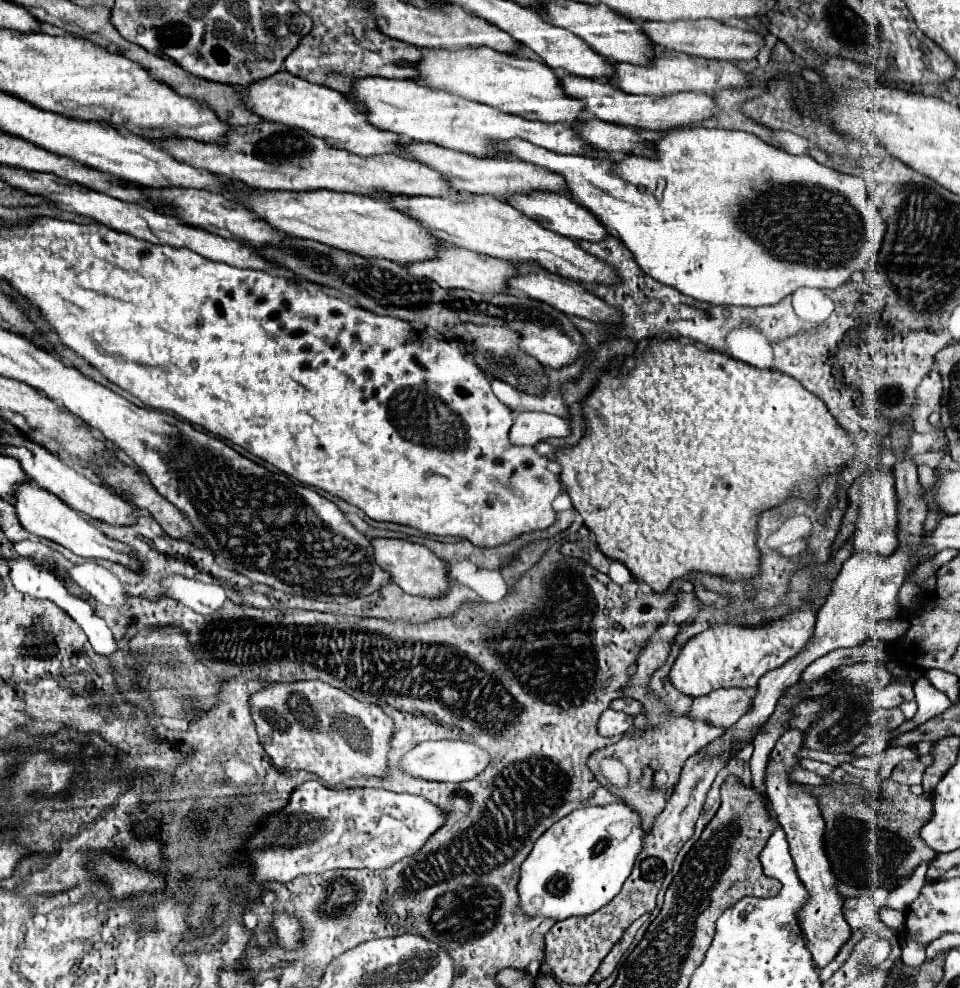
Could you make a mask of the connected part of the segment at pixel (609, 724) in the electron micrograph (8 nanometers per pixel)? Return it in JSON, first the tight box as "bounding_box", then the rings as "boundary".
{"bounding_box":[598,709,634,737],"boundary":[[[606,709],[600,717],[600,725],[598,731],[604,737],[614,737],[614,735],[624,735],[628,731],[634,729],[634,719],[626,713],[614,711],[614,709]]]}

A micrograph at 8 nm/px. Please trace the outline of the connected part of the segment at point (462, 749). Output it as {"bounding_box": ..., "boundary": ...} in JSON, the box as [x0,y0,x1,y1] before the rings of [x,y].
{"bounding_box":[402,741,490,783],"boundary":[[[424,741],[404,755],[402,769],[406,773],[410,773],[414,777],[422,777],[422,779],[462,783],[462,781],[470,781],[476,775],[480,775],[488,767],[488,763],[490,763],[488,751],[480,749],[474,743],[468,743],[468,741]]]}

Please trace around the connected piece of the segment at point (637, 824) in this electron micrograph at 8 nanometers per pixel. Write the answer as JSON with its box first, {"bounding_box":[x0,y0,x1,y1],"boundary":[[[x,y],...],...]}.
{"bounding_box":[518,803,644,921],"boundary":[[[626,803],[576,809],[556,821],[536,841],[520,869],[518,895],[524,913],[560,921],[602,909],[630,877],[644,835],[640,815]]]}

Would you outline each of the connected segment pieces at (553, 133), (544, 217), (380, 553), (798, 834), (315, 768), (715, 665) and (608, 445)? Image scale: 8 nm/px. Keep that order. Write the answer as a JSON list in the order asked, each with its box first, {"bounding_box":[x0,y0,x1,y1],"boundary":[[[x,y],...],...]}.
[{"bounding_box":[350,77,600,157],"boundary":[[[368,77],[368,81],[356,81],[356,97],[350,99],[360,101],[368,109],[368,119],[378,129],[400,133],[410,141],[434,143],[474,157],[500,157],[502,153],[494,149],[494,143],[514,137],[526,139],[556,153],[600,157],[600,153],[590,143],[586,143],[570,125],[540,125],[540,121],[528,121],[524,117],[488,107],[484,103],[462,99],[446,91],[434,91],[410,79],[400,81]]]},{"bounding_box":[510,193,610,243],"boundary":[[[530,193],[530,195],[516,195],[516,197],[510,197],[510,205],[516,207],[520,213],[524,213],[526,217],[534,219],[536,223],[544,225],[546,229],[558,233],[558,235],[564,235],[568,239],[582,239],[582,241],[590,241],[590,243],[598,243],[598,241],[604,241],[610,233],[608,229],[600,223],[600,219],[590,213],[586,207],[578,205],[576,201],[572,201],[570,197],[566,195],[556,195],[556,193]]]},{"bounding_box":[372,539,448,599],"boundary":[[[372,539],[376,563],[392,575],[392,581],[400,585],[408,595],[438,599],[448,593],[448,567],[428,547],[402,541],[402,539]]]},{"bounding_box":[764,729,850,967],"boundary":[[[798,729],[786,731],[776,741],[776,745],[770,753],[770,761],[766,765],[764,785],[766,785],[766,795],[772,803],[772,811],[776,813],[778,823],[782,825],[782,829],[786,833],[786,839],[790,845],[790,855],[796,865],[796,873],[808,891],[808,901],[796,913],[798,925],[802,929],[802,937],[806,941],[806,949],[812,953],[816,967],[826,967],[836,957],[840,947],[850,939],[850,927],[842,917],[844,899],[840,897],[840,893],[836,889],[838,879],[832,873],[830,859],[824,851],[824,819],[822,819],[822,813],[818,807],[818,797],[808,789],[794,787],[794,781],[788,777],[790,771],[800,761],[798,753],[802,749],[802,743],[804,743],[804,735]]]},{"bounding_box":[252,681,394,787],"boundary":[[[298,681],[298,683],[272,683],[252,695],[252,717],[260,743],[280,769],[304,769],[316,773],[330,787],[344,787],[352,777],[380,777],[388,773],[386,755],[390,751],[390,739],[394,733],[394,721],[374,703],[362,703],[342,689],[336,689],[322,681]]]},{"bounding_box":[670,579,832,697],"boundary":[[[820,579],[814,583],[814,587],[818,587],[816,591],[818,599],[814,603],[802,605],[802,611],[792,613],[778,623],[768,623],[756,629],[724,623],[724,625],[710,627],[708,631],[690,639],[680,651],[674,667],[670,669],[672,685],[684,695],[692,695],[692,697],[708,695],[710,691],[722,687],[740,687],[740,689],[756,687],[758,679],[766,671],[784,665],[790,657],[800,653],[806,641],[812,637],[812,629],[816,625],[816,609],[826,601],[828,593],[832,591],[832,581]]]},{"bounding_box":[558,339,858,593],"boundary":[[[652,339],[652,341],[648,341],[646,347],[644,347],[644,351],[634,355],[634,361],[636,361],[636,367],[634,367],[630,373],[622,373],[620,367],[612,367],[610,373],[604,373],[604,375],[602,375],[598,387],[596,387],[596,389],[588,395],[588,399],[584,401],[584,417],[586,417],[588,433],[582,437],[582,441],[580,441],[576,447],[564,447],[564,449],[558,451],[558,463],[560,463],[560,467],[562,467],[562,475],[560,475],[560,477],[562,477],[564,487],[568,489],[568,495],[570,495],[570,499],[572,499],[572,505],[574,505],[576,511],[580,513],[584,525],[586,525],[586,527],[590,529],[590,533],[594,535],[594,541],[596,541],[598,549],[600,549],[606,557],[610,557],[610,559],[620,561],[622,565],[626,565],[628,571],[630,571],[636,579],[648,583],[648,585],[652,587],[654,593],[666,593],[668,587],[670,587],[670,583],[672,583],[674,579],[682,579],[682,577],[686,577],[688,573],[694,573],[694,571],[696,571],[696,573],[720,575],[720,577],[724,577],[724,579],[728,579],[728,581],[746,581],[746,579],[754,579],[754,577],[760,573],[760,551],[758,551],[758,545],[756,545],[756,539],[758,539],[758,519],[760,519],[760,515],[762,515],[766,509],[774,509],[774,507],[778,507],[778,505],[784,505],[790,497],[804,499],[808,505],[812,505],[812,503],[816,501],[818,485],[822,483],[822,479],[828,477],[828,475],[840,473],[840,471],[842,471],[848,463],[852,463],[852,459],[856,457],[858,449],[856,449],[854,437],[852,437],[848,431],[844,431],[844,429],[836,423],[836,419],[830,415],[830,411],[826,409],[826,405],[824,405],[814,393],[810,393],[810,391],[804,389],[796,379],[792,379],[792,377],[788,377],[788,375],[784,375],[784,373],[780,373],[780,371],[756,369],[756,367],[746,365],[746,363],[742,363],[742,361],[736,361],[736,359],[732,359],[732,357],[728,357],[728,355],[712,353],[712,351],[700,351],[700,349],[698,349],[696,345],[692,345],[692,343],[682,343],[682,341],[672,341],[672,339]]]}]

